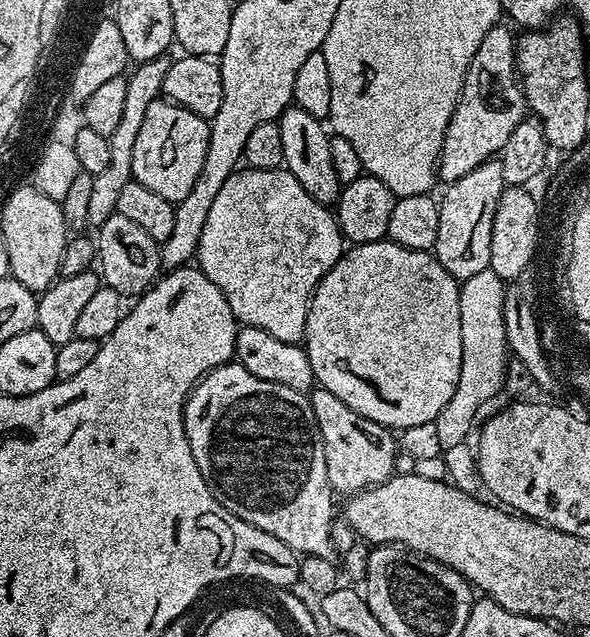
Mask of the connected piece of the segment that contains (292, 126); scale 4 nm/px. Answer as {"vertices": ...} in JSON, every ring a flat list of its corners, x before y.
{"vertices":[[294,105,286,107,277,122,281,129,283,167,289,173,293,173,293,177,297,177,297,181,301,181,305,191,318,203,334,204,339,198,341,184,337,177,337,169,333,169,331,135,328,128,320,119]]}

